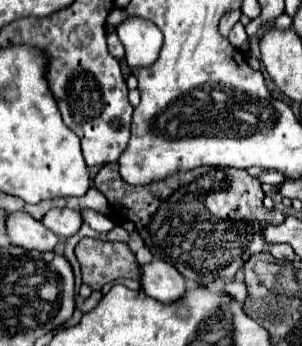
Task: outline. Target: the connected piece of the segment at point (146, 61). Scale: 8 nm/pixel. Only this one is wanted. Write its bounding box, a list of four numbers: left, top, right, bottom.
[117,17,163,67]

